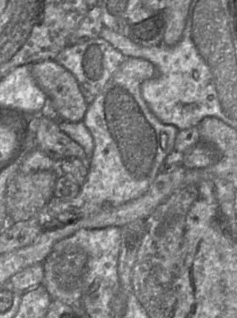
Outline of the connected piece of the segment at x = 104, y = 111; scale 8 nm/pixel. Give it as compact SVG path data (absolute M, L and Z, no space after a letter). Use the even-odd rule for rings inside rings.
M127 57L125 61L120 65L117 71L113 74L110 80L107 82L105 87L102 89L100 94L95 98L95 100L89 105L87 112L84 116L83 122L87 129L91 133L94 139L94 151L92 156L88 159L88 176L85 183L81 186L78 195L71 200L62 200L55 196L52 196L43 209L42 215L36 217L41 217L45 219L46 217L55 217L61 213L72 213L74 215L88 215L95 211L100 210L103 206L119 206L121 204L127 203L131 200L137 199L142 196L150 187L152 182L155 180L159 172L164 169L167 156L174 150L175 139L179 129L173 125L162 123L149 109L147 103L141 95L141 84L145 80L151 78L157 78L160 76L158 69L149 61L141 58Z

